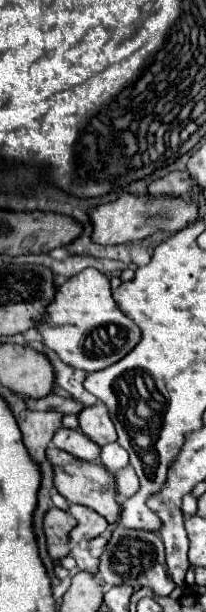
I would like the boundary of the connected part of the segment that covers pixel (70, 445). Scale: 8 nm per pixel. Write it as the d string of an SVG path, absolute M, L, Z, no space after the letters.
M59 429L53 437L53 445L71 453L73 457L79 457L83 461L95 461L101 453L101 447L95 445L89 437L85 437L81 431L75 429Z

